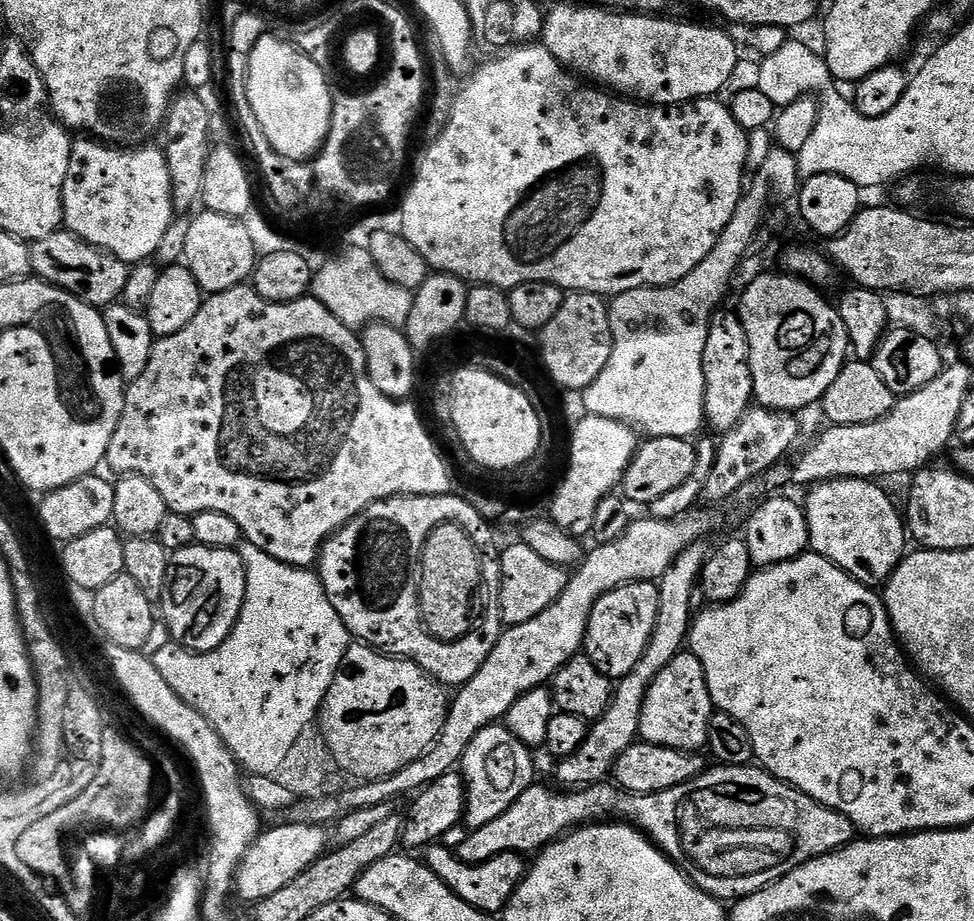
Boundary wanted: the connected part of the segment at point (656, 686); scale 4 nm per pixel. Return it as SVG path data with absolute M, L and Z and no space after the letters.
M685 650L672 659L670 666L666 666L648 688L642 706L639 739L646 744L677 748L680 752L699 753L707 745L713 711L702 662L698 662L691 650Z

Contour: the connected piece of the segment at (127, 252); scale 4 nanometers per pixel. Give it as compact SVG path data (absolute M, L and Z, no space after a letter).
M95 138L73 139L70 170L66 170L64 183L63 227L130 266L153 259L155 250L161 245L162 236L174 219L166 158L159 147L148 147L109 146Z

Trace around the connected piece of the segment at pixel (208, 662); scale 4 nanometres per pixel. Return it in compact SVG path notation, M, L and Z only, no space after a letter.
M247 542L241 543L238 551L246 570L246 598L228 637L215 650L205 653L190 652L167 642L151 653L150 659L170 690L208 719L247 775L272 776L279 773L290 746L298 742L298 734L317 719L324 695L348 653L350 637L315 571L278 562L278 558L270 558L270 554Z

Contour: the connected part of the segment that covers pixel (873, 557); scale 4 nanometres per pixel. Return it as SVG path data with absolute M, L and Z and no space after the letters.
M824 480L807 489L808 501L802 507L808 519L808 543L811 551L824 556L848 572L860 584L883 586L906 555L906 520L891 498L871 480Z

